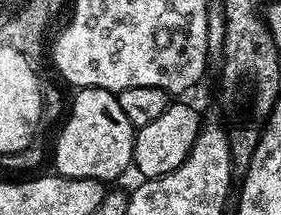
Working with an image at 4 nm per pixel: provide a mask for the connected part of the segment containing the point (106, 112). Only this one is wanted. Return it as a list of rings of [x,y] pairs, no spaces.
[[[85,86],[77,89],[75,94],[76,99],[73,102],[71,99],[70,109],[59,127],[59,129],[61,128],[60,135],[56,138],[55,173],[61,178],[92,178],[95,182],[111,183],[111,178],[118,177],[124,169],[132,166],[134,128],[130,124],[130,120],[126,120],[126,112],[122,112],[113,91]]]

